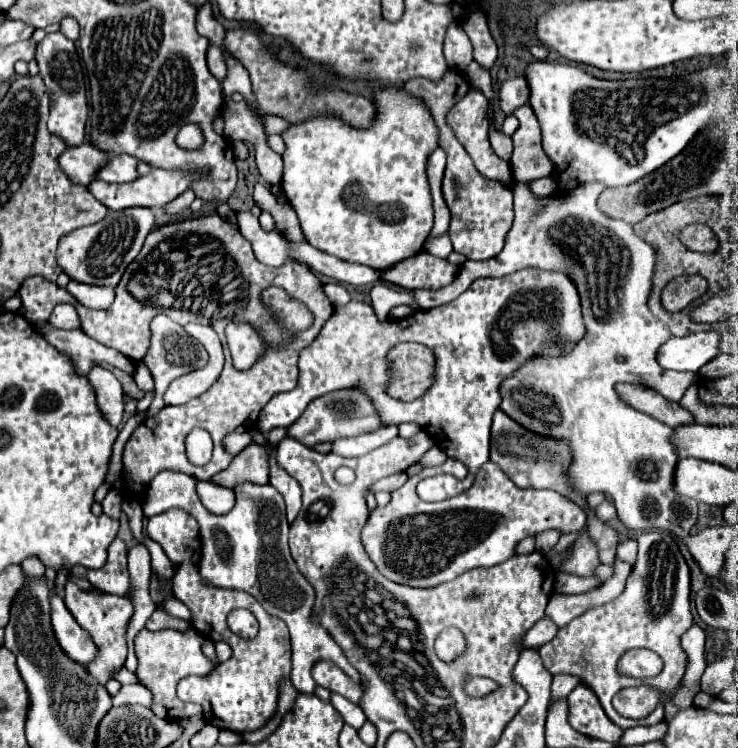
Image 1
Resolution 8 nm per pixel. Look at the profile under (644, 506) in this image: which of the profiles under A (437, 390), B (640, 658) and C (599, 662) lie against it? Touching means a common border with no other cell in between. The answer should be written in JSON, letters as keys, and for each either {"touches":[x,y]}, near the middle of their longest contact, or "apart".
{"A":{"touches":[534,355]},"B":"apart","C":{"touches":[659,529]}}

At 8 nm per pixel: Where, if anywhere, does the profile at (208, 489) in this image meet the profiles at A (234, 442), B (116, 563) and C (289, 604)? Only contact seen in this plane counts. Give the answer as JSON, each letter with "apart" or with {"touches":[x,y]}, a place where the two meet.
{"A":"apart","B":"apart","C":{"touches":[205,506]}}

